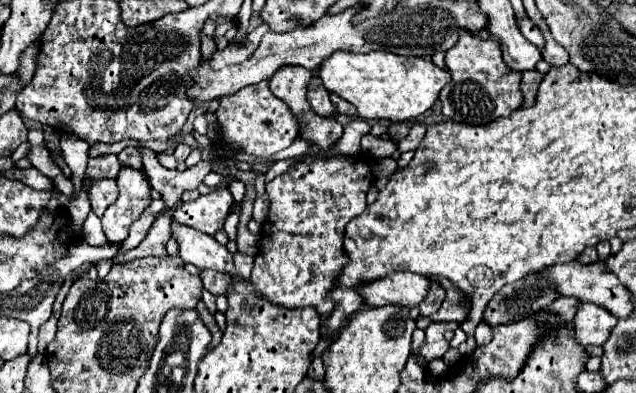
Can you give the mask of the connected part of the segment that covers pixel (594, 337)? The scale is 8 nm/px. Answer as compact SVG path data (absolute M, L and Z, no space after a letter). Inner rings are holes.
M584 302L584 304L580 304L580 308L574 316L576 340L582 346L602 346L608 340L616 322L618 322L618 318L612 316L608 310L598 308L596 304Z

